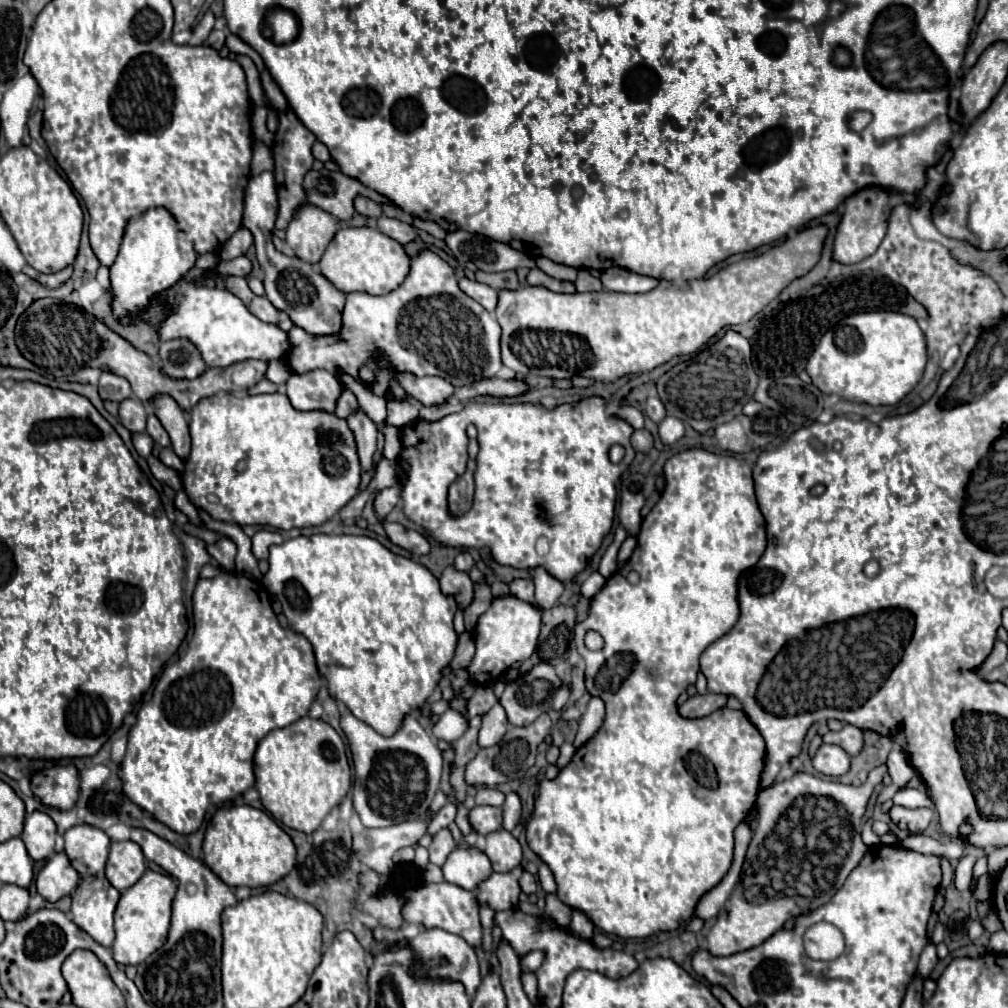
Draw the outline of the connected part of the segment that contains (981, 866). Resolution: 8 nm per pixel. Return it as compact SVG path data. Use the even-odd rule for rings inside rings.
M986 857L979 858L976 861L974 869L973 869L973 877L970 883L971 890L975 890L975 886L978 879L987 872L988 872L987 858Z

